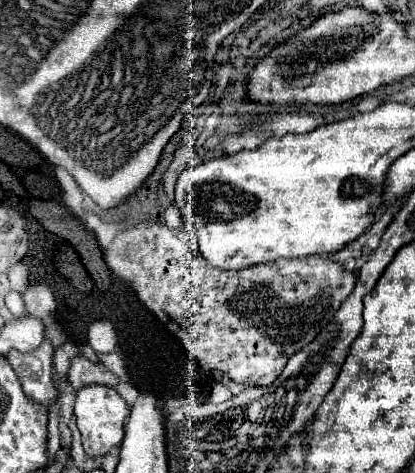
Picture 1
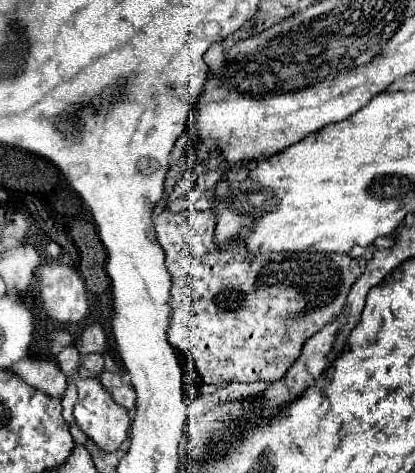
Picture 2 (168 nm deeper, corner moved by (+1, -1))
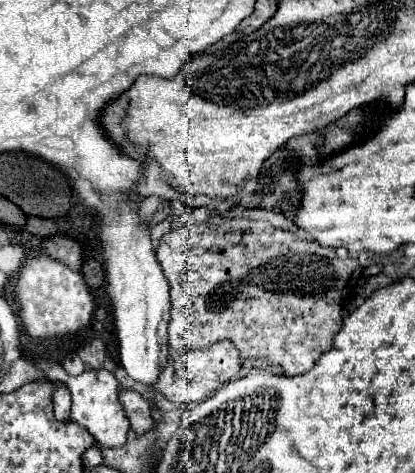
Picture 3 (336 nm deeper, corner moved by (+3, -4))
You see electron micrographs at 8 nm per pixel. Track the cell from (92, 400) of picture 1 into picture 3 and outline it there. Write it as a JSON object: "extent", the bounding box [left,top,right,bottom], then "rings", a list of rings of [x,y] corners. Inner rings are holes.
{"extent":[64,369,130,447],"rings":[[[90,369],[78,377],[64,377],[66,387],[72,393],[72,419],[86,427],[90,435],[104,447],[122,447],[126,443],[126,433],[130,429],[130,421],[120,405],[120,381],[114,373],[106,369]]]}

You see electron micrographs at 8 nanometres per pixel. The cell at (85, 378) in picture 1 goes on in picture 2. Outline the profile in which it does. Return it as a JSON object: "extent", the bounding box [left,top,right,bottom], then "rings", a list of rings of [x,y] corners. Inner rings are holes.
{"extent":[98,370,136,410],"rings":[[[102,370],[102,372],[98,374],[98,380],[104,384],[106,392],[114,398],[114,402],[126,406],[128,410],[134,408],[136,392],[134,392],[132,384],[128,384],[120,374],[116,374],[116,372],[108,372],[108,370]]]}

